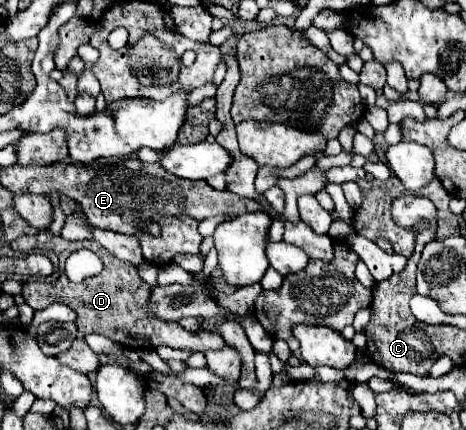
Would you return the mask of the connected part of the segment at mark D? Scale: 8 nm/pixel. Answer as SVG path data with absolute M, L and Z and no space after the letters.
M44 233L44 235L40 235L40 243L42 243L42 237L46 237L42 247L52 249L60 257L60 261L66 261L68 255L78 249L90 249L102 259L104 269L96 277L84 279L82 283L72 283L68 277L60 277L54 283L26 281L22 285L22 297L34 311L44 309L52 303L64 303L76 313L76 327L80 333L84 333L84 335L100 333L128 349L156 349L160 345L168 345L168 347L176 347L176 349L208 351L208 349L224 347L224 339L220 335L214 335L208 331L190 333L190 331L182 329L178 323L158 321L158 317L150 317L150 313L146 313L146 301L150 297L150 287L138 277L138 269L134 265L120 261L114 255L106 253L106 249L102 249L102 245L98 245L96 241L66 241L62 237Z

